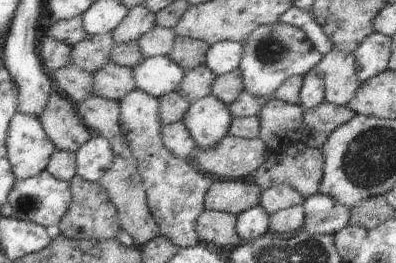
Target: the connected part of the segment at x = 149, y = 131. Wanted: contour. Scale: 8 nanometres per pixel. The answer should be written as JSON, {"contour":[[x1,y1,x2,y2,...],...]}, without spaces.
{"contour":[[135,89,125,98,118,101,121,114,119,126,125,136,127,146,137,160,137,168,141,175,141,190,146,194,147,208,151,211,160,234,178,247,191,247,201,244,195,226,197,218,204,208,204,198,207,190,213,184,214,178,199,170,188,160,177,158,165,148,161,138,162,122,159,118,159,99]]}

